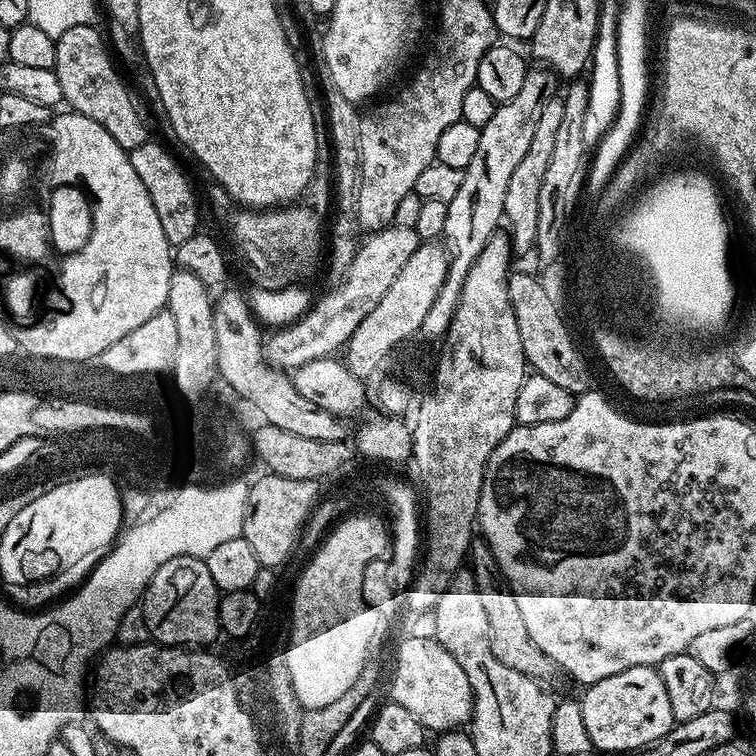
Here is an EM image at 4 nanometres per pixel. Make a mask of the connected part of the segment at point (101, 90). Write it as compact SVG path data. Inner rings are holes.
M83 24L66 30L66 34L56 37L56 49L58 58L55 69L58 82L62 82L64 104L71 111L81 112L86 118L94 118L94 122L98 122L98 126L102 126L102 130L106 130L106 134L110 134L110 138L114 138L114 142L118 142L118 146L125 150L149 143L148 128L123 78L116 73L112 65L113 53L105 37L100 37L96 26Z

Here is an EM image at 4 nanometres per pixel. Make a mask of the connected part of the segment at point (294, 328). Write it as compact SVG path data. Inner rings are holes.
M395 222L379 232L371 233L367 238L369 240L365 239L357 248L348 271L343 273L341 280L344 281L337 288L330 289L321 300L319 297L297 322L281 327L275 333L277 336L270 340L270 360L277 369L295 370L311 360L339 353L358 324L382 301L382 296L401 273L402 266L406 265L422 243L415 228L398 226Z

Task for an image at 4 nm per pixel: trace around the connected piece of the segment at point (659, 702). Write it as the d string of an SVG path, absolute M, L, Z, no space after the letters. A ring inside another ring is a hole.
M630 666L630 670L622 670L622 674L610 674L610 678L602 678L602 682L587 685L583 692L584 696L579 697L582 719L586 734L590 734L590 742L597 753L600 751L636 754L640 749L661 740L672 729L674 721L670 698L666 695L666 686L662 686L659 671L653 666Z

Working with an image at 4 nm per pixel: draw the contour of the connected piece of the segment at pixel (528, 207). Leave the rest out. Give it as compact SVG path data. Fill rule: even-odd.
M553 94L542 106L542 114L538 117L538 126L534 130L534 139L530 142L522 162L510 174L510 182L506 185L506 202L504 203L504 219L506 233L511 240L513 253L533 251L538 234L538 194L542 194L542 178L546 178L546 166L550 166L550 154L554 154L554 141L558 135L558 126L562 122L564 102L559 95Z

